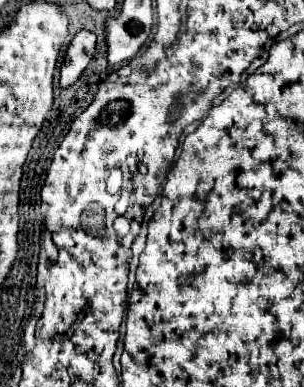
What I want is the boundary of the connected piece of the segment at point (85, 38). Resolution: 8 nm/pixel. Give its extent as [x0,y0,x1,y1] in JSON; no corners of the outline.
[61,31,95,87]

